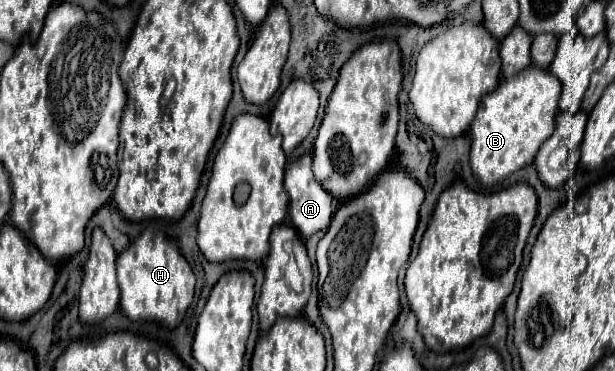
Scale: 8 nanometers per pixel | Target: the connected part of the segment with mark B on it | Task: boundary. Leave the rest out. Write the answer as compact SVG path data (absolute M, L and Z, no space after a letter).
M534 65L524 69L522 75L502 79L496 91L482 99L470 127L470 167L480 185L494 185L534 161L540 145L554 131L558 97L560 83L556 83L556 79L552 79L546 69Z

